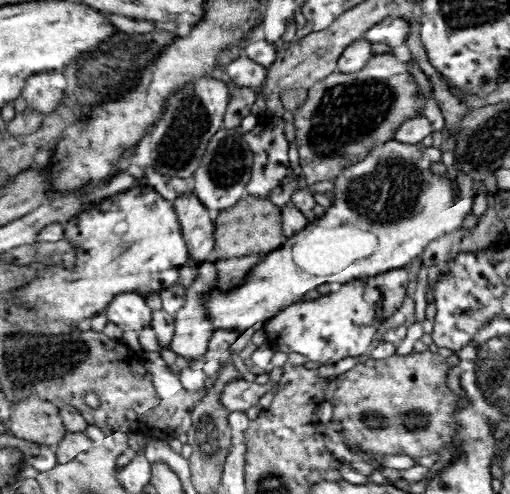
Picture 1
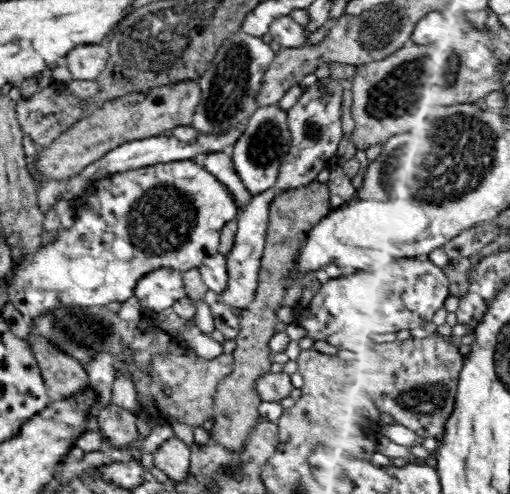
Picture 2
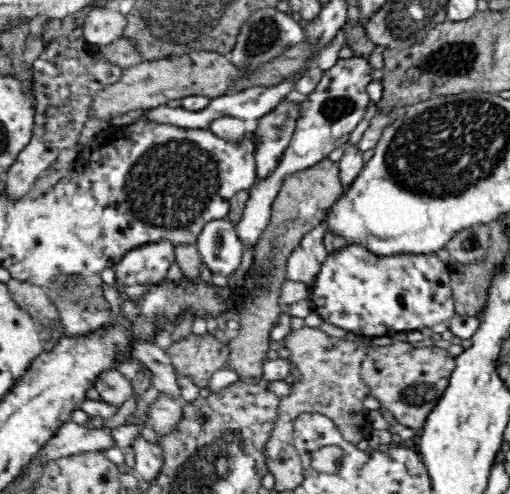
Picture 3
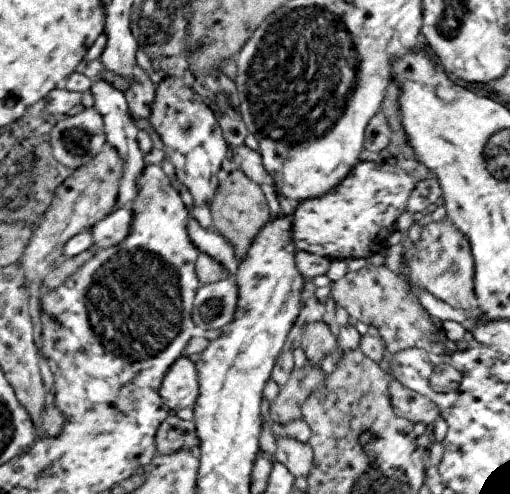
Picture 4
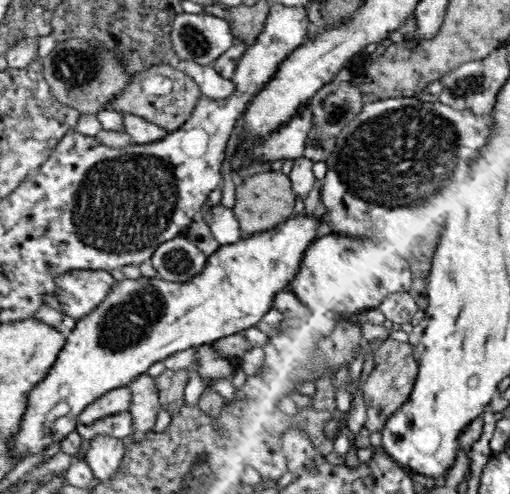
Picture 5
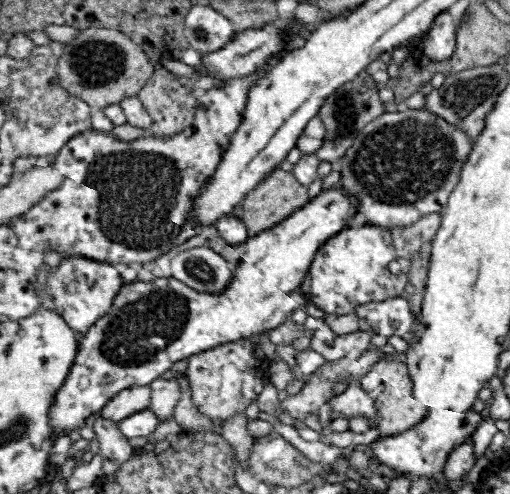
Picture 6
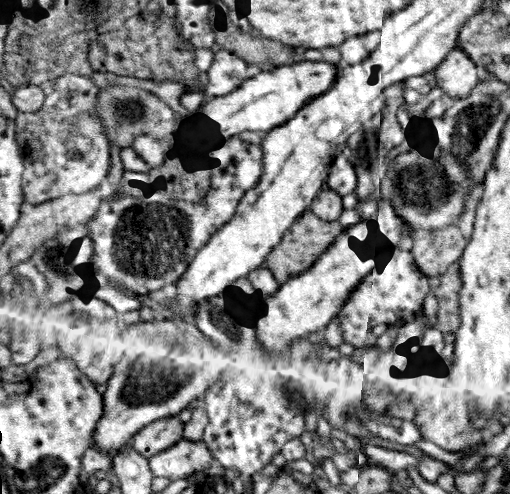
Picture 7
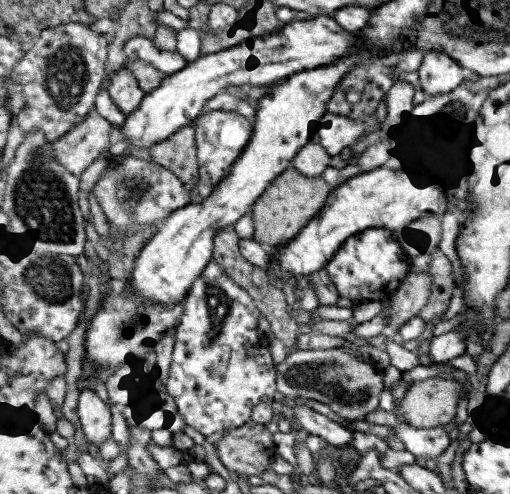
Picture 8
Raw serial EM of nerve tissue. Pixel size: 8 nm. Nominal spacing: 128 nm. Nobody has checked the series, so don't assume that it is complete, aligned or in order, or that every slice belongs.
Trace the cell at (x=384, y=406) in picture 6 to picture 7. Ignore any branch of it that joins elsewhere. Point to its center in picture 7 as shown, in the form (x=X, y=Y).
(x=449, y=421)

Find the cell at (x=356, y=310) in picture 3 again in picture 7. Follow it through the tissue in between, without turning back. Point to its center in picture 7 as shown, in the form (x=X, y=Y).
(x=390, y=288)

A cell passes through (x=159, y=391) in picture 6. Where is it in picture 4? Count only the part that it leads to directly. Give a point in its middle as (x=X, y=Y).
(x=298, y=459)

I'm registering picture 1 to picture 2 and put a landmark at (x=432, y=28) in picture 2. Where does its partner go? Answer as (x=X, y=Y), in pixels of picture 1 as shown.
(x=364, y=49)

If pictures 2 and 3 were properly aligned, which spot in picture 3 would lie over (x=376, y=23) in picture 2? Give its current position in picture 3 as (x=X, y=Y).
(x=407, y=5)

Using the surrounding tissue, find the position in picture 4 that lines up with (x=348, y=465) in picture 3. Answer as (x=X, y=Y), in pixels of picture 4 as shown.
(x=463, y=367)

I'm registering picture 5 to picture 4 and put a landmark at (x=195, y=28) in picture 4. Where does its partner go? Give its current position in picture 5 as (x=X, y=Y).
(x=360, y=55)

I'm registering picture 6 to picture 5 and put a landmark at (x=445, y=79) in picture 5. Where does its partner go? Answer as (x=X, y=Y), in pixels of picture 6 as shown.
(x=454, y=84)

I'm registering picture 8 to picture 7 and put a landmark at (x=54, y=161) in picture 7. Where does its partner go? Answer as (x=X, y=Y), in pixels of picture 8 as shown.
(x=40, y=113)

